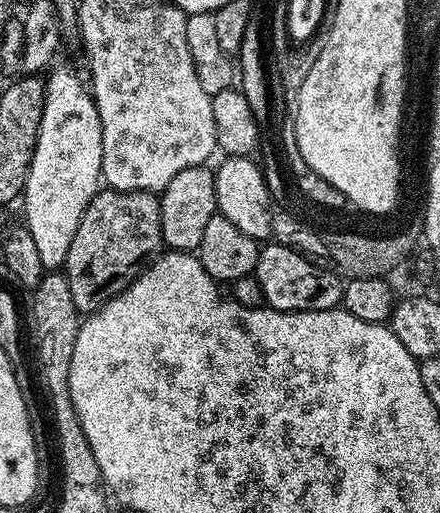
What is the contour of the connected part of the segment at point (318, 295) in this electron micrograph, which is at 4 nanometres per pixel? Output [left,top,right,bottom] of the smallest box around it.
[253,243,344,312]

